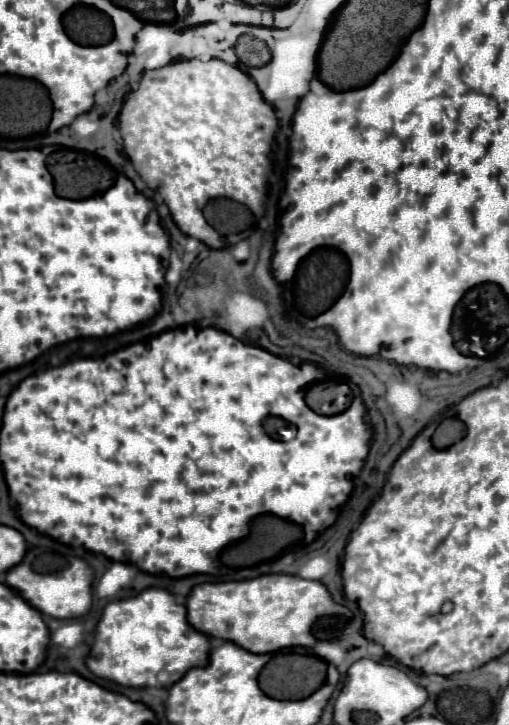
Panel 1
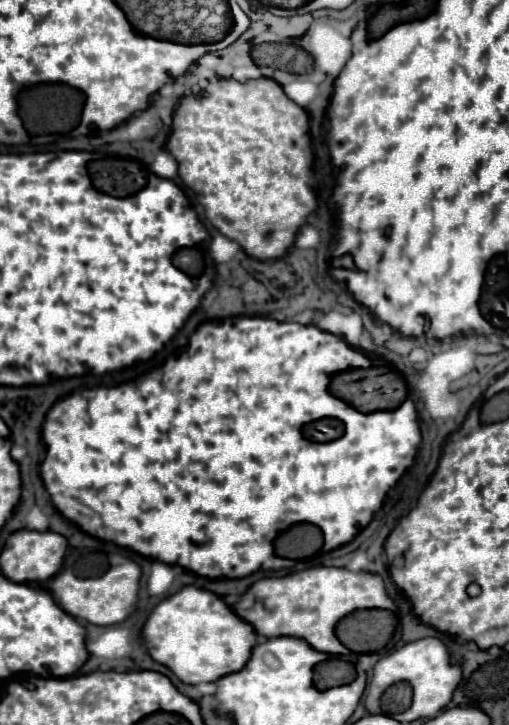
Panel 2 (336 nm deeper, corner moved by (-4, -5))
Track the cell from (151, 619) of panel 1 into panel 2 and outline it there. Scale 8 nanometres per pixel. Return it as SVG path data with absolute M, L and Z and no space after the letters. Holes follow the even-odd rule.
M184 586L182 590L178 590L176 594L164 598L160 604L156 604L156 608L150 612L144 628L142 628L142 636L148 644L148 652L150 656L164 664L166 668L170 668L176 678L184 684L202 684L202 682L216 682L218 678L238 672L242 670L242 666L248 662L250 658L250 650L254 648L254 644L258 642L258 636L254 634L252 626L242 622L226 604L222 598L218 598L216 594L208 592L208 590L200 590L196 586Z

